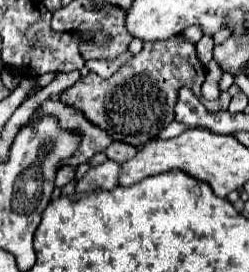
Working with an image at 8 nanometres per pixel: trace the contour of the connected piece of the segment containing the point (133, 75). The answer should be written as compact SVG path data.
M175 35L171 39L165 39L163 43L143 43L141 53L121 65L119 71L115 71L107 79L99 77L97 73L81 77L73 87L65 89L59 99L61 103L79 109L93 125L107 131L113 141L141 147L155 139L175 119L175 103L181 87L189 87L209 113L227 109L231 97L227 93L221 93L217 101L207 101L201 95L203 81L205 67L197 59L195 45L191 41L185 41L183 35Z

